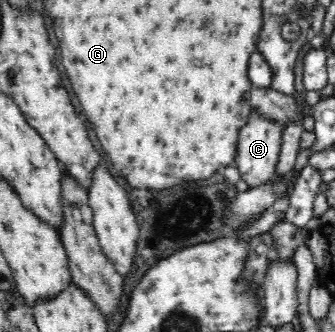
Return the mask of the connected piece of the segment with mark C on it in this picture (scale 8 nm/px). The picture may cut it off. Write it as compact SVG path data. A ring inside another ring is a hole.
M258 111L249 114L246 124L239 130L238 148L235 156L235 165L240 171L241 180L252 187L267 184L276 172L279 152L282 146L282 130L284 124L274 121Z

